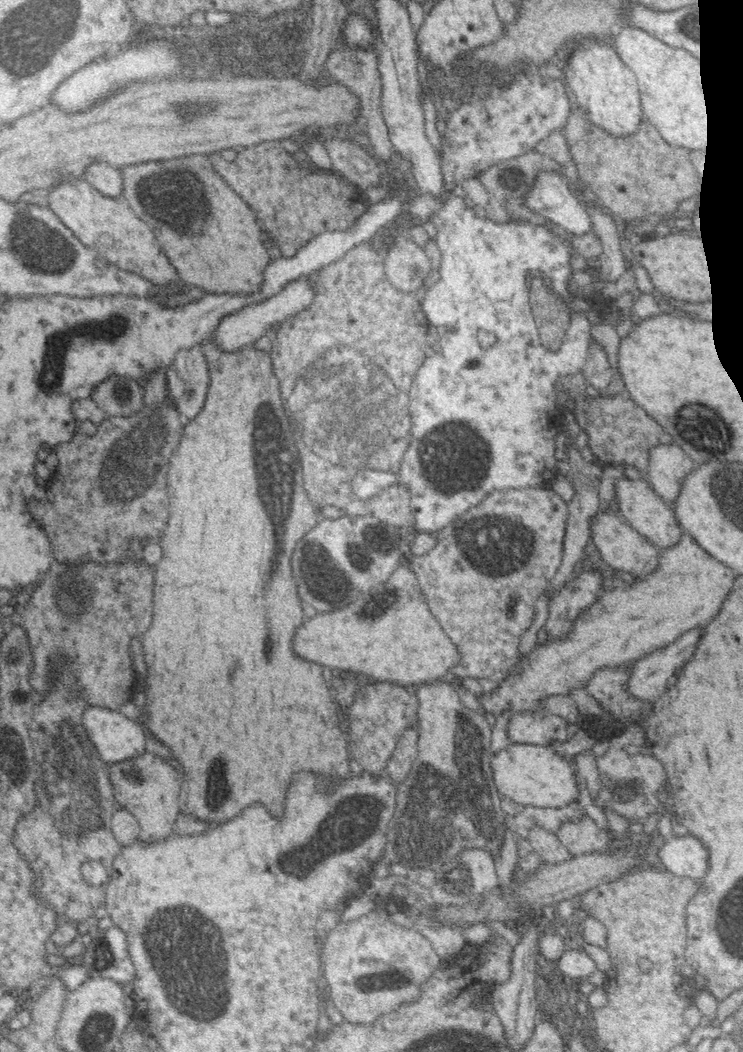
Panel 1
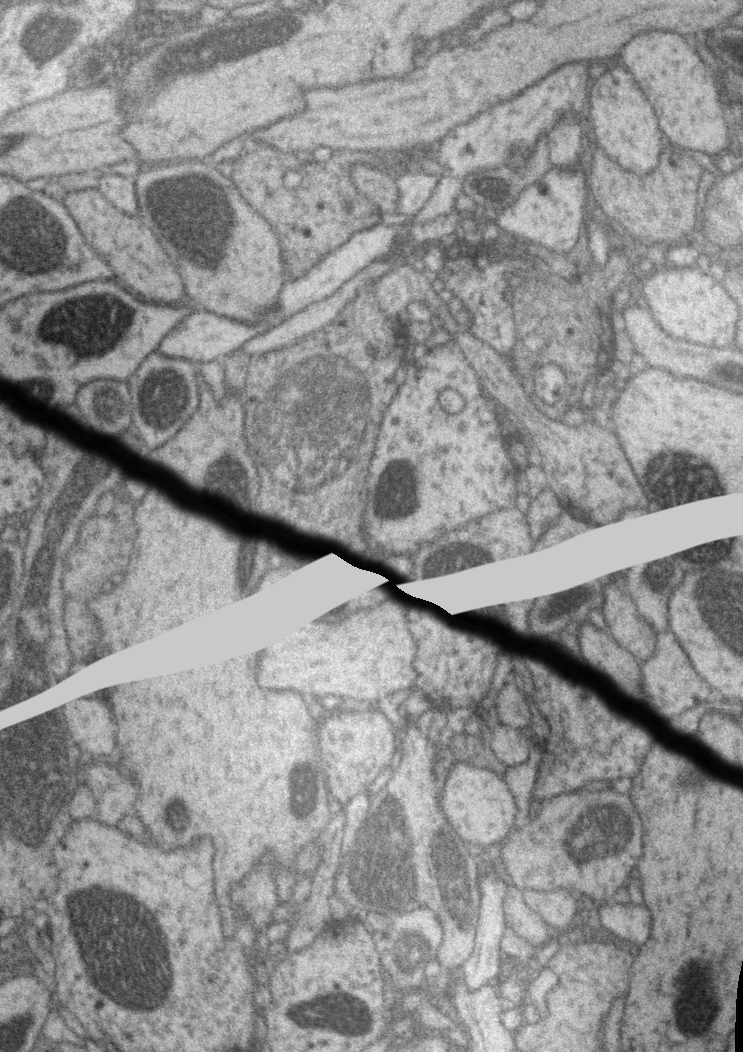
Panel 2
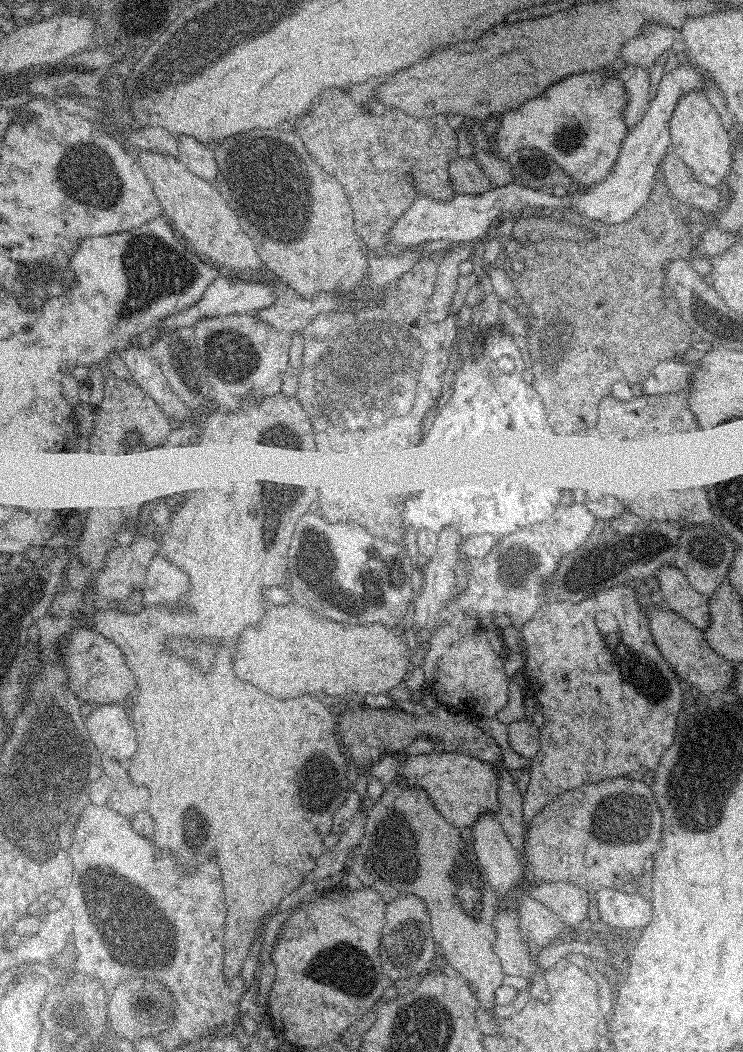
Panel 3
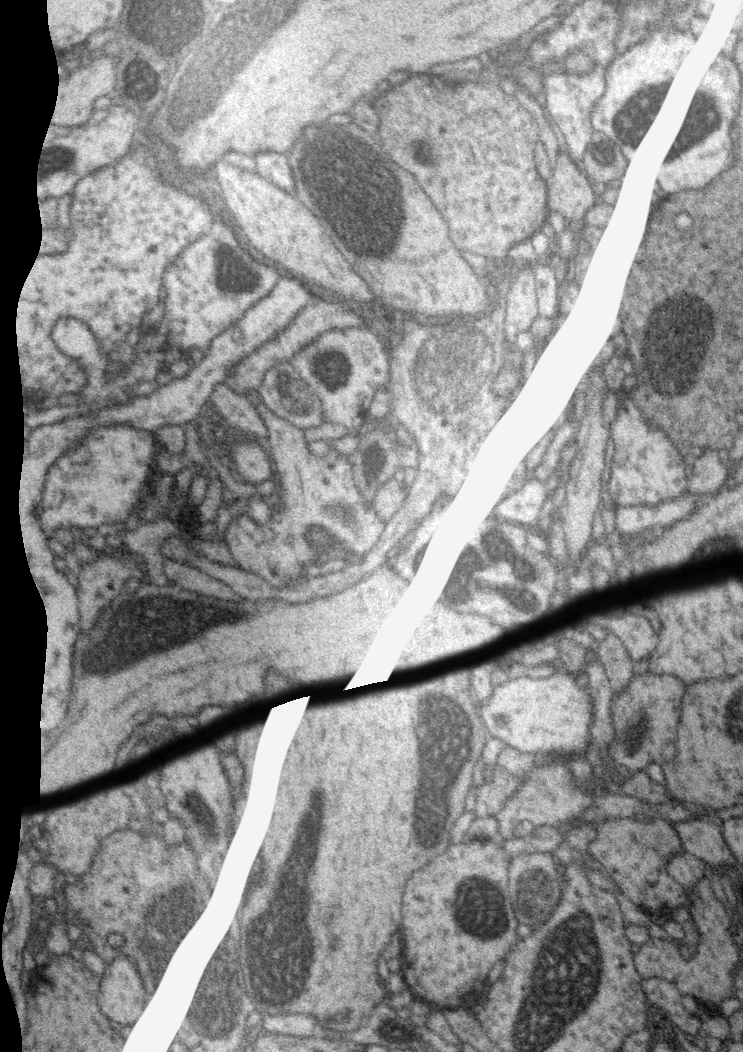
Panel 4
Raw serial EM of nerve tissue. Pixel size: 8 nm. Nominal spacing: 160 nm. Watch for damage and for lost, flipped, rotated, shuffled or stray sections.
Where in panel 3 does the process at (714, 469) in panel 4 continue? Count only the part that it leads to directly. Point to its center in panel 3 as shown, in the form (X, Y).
(465, 668)

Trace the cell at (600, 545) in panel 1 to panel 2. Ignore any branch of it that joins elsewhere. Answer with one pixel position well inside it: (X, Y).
(618, 672)

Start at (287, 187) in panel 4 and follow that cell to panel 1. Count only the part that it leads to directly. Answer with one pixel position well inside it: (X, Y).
(106, 180)

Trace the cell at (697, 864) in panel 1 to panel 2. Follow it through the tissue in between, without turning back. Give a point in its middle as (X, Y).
(634, 923)

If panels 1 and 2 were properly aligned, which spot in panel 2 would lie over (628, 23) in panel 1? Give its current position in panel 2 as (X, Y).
(652, 41)

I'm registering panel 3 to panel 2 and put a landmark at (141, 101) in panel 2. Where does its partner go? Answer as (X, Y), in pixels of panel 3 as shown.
(211, 55)

